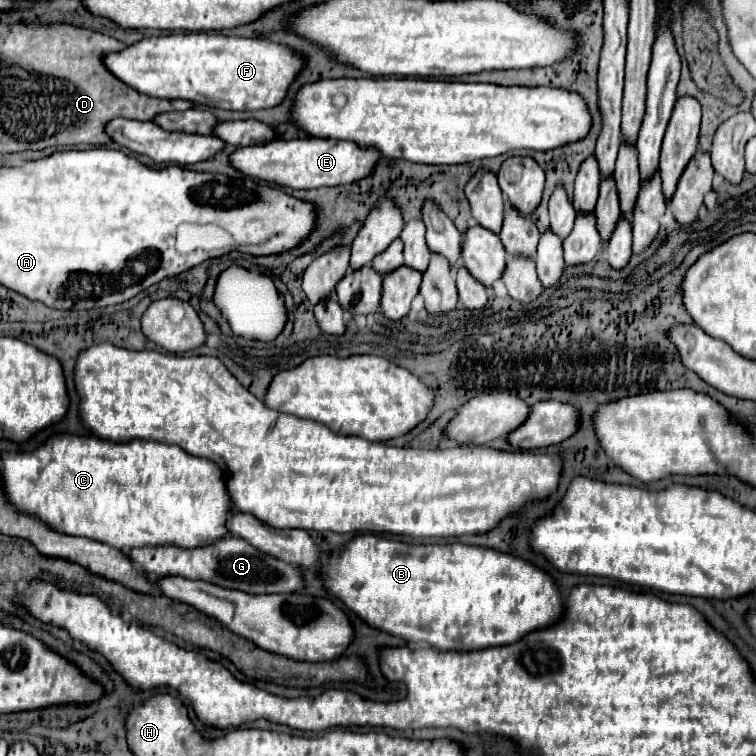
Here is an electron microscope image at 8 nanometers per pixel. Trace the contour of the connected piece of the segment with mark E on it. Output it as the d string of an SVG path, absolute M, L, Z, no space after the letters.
M297 138L297 140L273 140L263 146L239 148L231 154L231 164L247 176L275 182L293 190L309 190L321 186L353 184L375 170L383 156L375 148L361 150L355 142L339 142L331 138Z

